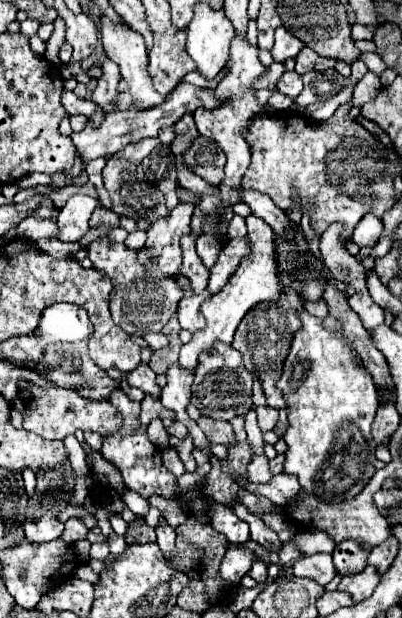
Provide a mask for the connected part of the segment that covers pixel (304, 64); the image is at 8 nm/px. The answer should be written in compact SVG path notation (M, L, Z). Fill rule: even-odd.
M304 47L300 53L298 53L298 57L296 57L296 67L294 67L294 71L298 73L298 75L304 75L304 73L308 73L308 71L326 71L326 69L330 69L330 67L334 67L336 65L336 59L330 59L330 57L320 57L314 49L310 49L310 47Z

